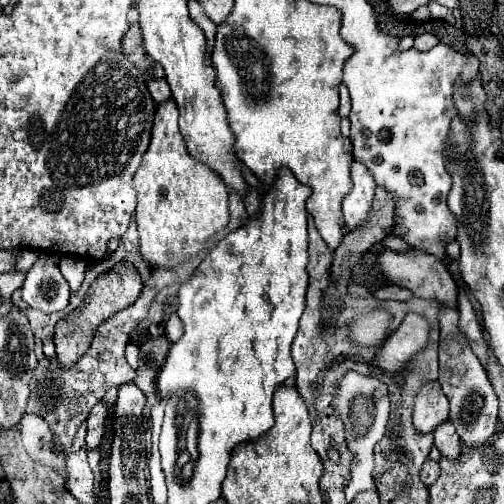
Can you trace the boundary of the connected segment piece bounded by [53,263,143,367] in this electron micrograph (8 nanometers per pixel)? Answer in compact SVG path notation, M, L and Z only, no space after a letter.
M121 263L121 265L115 265L111 271L107 273L101 273L95 283L91 285L85 301L81 307L77 307L73 313L65 315L61 321L57 321L55 325L55 351L57 351L57 359L63 367L69 367L73 365L91 345L93 341L93 333L97 329L97 325L105 319L109 319L113 313L129 307L141 293L143 289L143 281L141 281L141 275L137 273L135 265L131 263Z

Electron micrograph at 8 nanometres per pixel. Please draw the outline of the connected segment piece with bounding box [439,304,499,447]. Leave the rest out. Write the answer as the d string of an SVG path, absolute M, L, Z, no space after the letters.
M440 304L439 327L441 327L441 343L439 343L439 383L443 393L451 403L449 421L457 427L461 441L469 447L485 445L497 429L497 407L499 397L487 377L485 367L475 357L467 339L459 330L459 312L457 308Z

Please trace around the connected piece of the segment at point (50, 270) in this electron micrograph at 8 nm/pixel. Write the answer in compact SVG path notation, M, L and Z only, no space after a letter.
M41 255L23 283L23 299L43 313L63 311L69 305L69 285L49 255Z

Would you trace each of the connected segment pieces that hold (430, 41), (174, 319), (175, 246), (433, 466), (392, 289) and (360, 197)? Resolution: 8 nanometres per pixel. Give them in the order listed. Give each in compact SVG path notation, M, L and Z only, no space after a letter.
M425 33L425 35L419 35L419 37L415 37L415 49L417 51L429 51L431 47L435 47L439 41L437 41L437 37L435 35L431 35L431 33Z
M173 313L171 317L169 317L169 321L165 323L165 335L171 339L171 343L175 343L179 337L181 337L181 333L183 333L183 325L181 325L181 319Z
M173 99L157 105L149 149L133 175L133 187L137 191L135 219L139 253L153 267L173 267L181 265L181 261L189 261L215 231L229 223L227 187L209 165L203 165L187 151L177 117L179 111Z
M427 459L423 463L423 469L421 469L421 481L429 487L429 485L433 485L437 481L437 477L439 477L439 465L435 461Z
M387 285L387 287L381 287L377 293L375 293L377 299L393 299L393 301L409 301L413 297L413 293L405 287L399 287L399 285Z
M351 165L351 179L353 179L353 191L343 201L343 217L349 231L355 231L363 225L363 221L369 219L369 211L373 205L376 182L371 173L361 165Z

